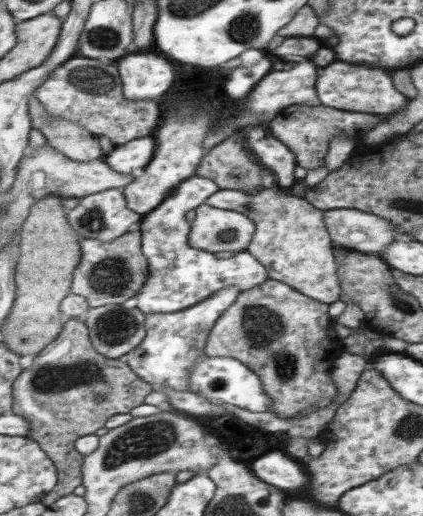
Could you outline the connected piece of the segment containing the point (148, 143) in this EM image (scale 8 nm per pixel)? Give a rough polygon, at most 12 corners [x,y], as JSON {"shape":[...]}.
{"shape":[[153,138],[133,140],[109,154],[119,172],[133,174],[153,156]]}

